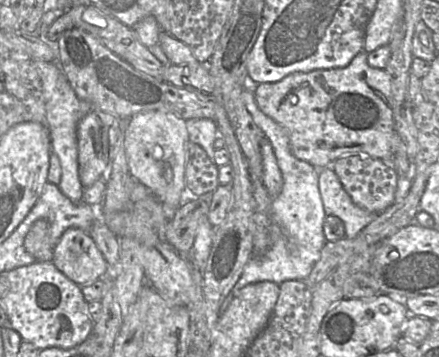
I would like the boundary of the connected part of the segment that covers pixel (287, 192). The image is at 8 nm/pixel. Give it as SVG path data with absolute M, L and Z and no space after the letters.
M243 88L242 100L253 121L263 131L273 148L283 177L283 187L272 199L270 206L270 246L265 253L254 255L247 262L239 280L222 302L219 316L226 311L237 293L249 284L271 281L280 285L289 280L305 281L319 261L322 249L327 243L323 231L327 215L319 192L318 169L293 155L287 130L259 109L253 92Z

